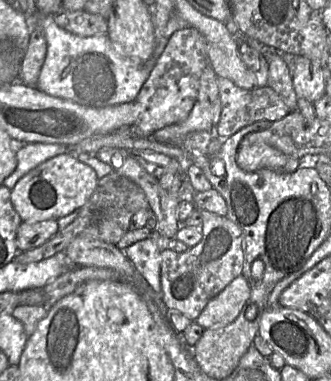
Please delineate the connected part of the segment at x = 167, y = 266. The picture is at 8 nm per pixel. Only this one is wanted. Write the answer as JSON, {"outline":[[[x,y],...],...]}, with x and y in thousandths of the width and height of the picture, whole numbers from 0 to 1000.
{"outline":[[[604,549],[610,627],[598,640],[538,664],[486,659],[486,782],[505,811],[526,811],[589,843],[625,795],[659,774],[701,735],[731,722],[731,609],[683,567]]]}

